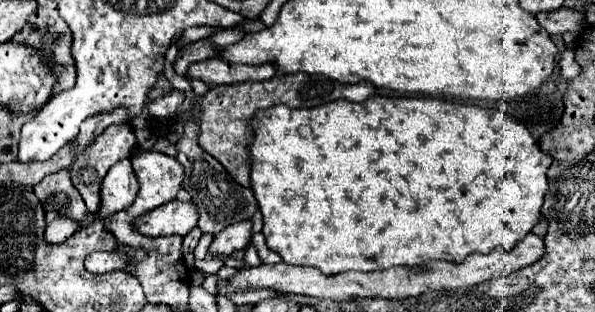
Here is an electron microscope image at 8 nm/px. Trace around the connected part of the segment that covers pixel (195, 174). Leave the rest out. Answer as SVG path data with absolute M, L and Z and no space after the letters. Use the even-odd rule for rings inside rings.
M190 117L186 121L184 137L176 143L176 151L178 151L176 159L186 169L182 187L192 195L192 203L198 207L198 215L200 215L198 227L202 229L202 233L216 235L232 223L240 223L254 217L254 213L258 211L258 203L252 189L240 187L212 155L206 155L206 151L198 147L198 121L196 119Z

